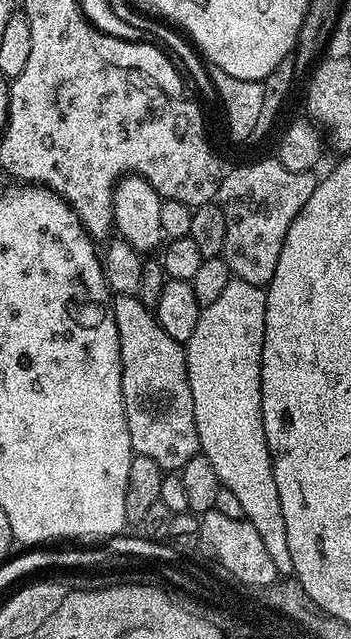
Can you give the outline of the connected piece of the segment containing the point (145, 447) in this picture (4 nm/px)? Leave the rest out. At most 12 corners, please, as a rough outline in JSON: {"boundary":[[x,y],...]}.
{"boundary":[[114,295],[133,451],[180,470],[201,450],[185,344]]}

